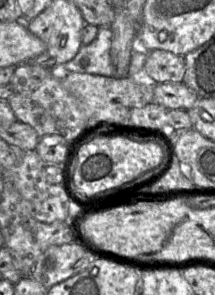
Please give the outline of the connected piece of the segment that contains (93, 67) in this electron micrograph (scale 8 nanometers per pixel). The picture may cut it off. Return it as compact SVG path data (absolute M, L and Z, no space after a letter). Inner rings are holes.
M98 27L98 28L99 29L96 38L90 44L82 45L78 53L72 60L51 70L52 76L61 79L65 74L69 72L77 72L77 73L87 73L113 78L122 78L117 76L117 72L110 58L112 31L110 27Z

